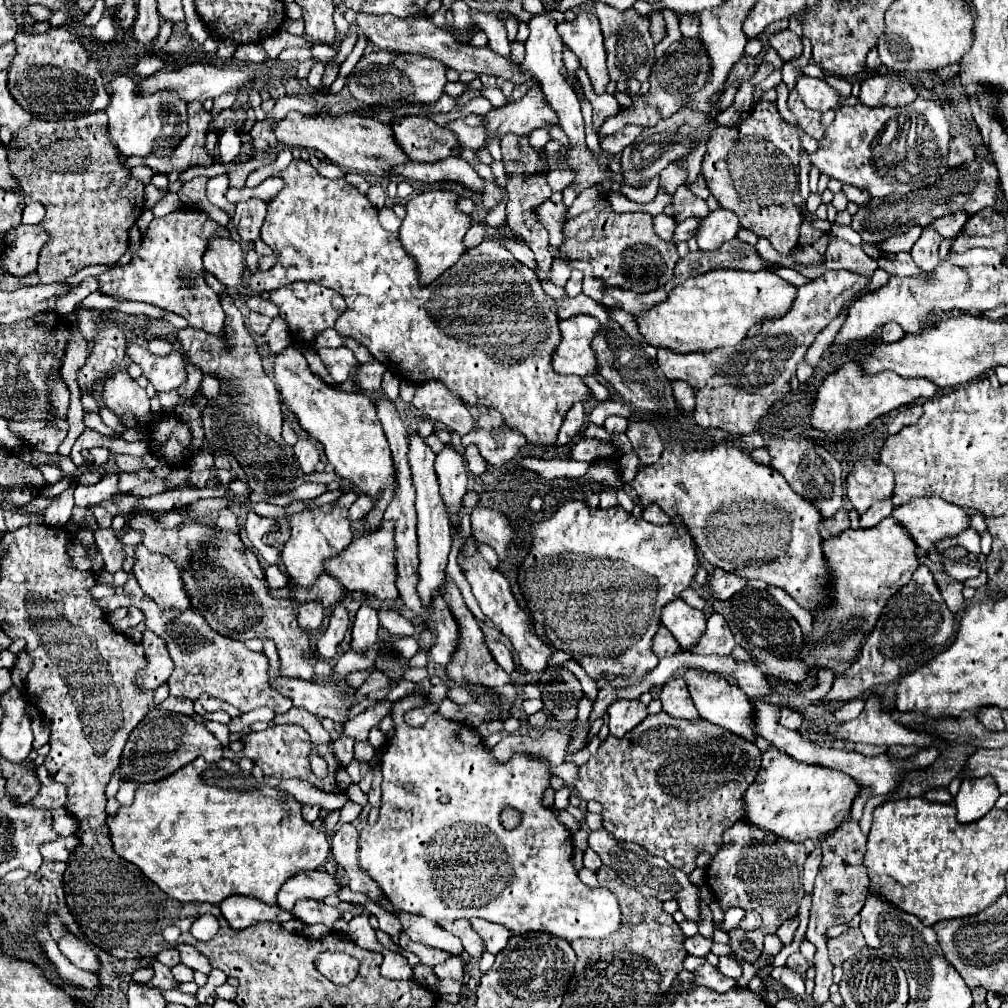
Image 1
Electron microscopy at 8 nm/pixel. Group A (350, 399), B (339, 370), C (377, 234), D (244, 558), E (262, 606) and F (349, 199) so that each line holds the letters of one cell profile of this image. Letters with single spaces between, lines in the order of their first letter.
A
B
C F
D E

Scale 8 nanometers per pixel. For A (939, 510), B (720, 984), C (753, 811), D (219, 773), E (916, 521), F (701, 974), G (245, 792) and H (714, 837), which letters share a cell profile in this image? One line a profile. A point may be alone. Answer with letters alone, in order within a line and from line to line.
A E
B F
C
D G
H

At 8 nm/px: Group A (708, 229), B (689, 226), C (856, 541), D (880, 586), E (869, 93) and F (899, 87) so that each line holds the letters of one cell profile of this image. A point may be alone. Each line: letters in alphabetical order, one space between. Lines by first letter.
A
B
C D
E F

